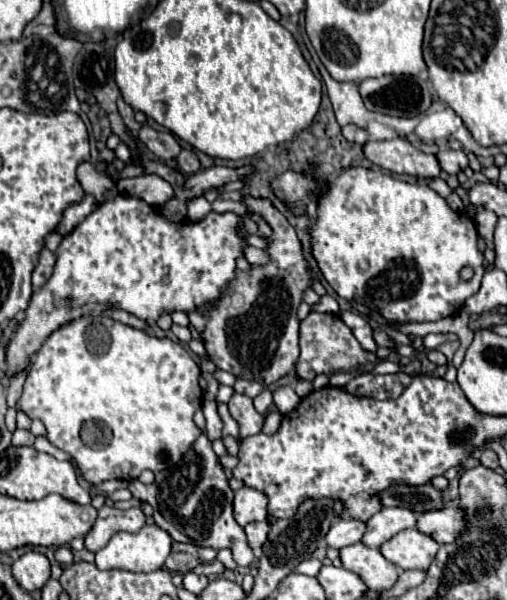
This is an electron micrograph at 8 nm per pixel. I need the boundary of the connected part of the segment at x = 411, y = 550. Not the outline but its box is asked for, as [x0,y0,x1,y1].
[381,527,439,571]

